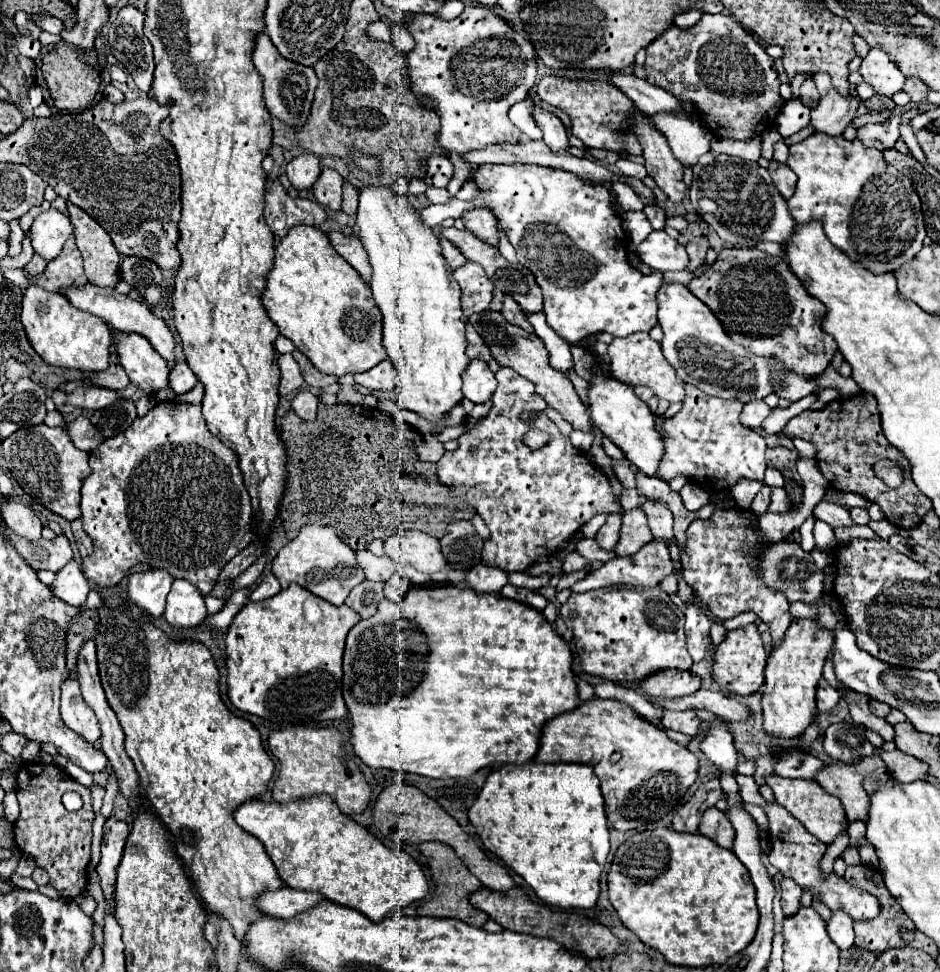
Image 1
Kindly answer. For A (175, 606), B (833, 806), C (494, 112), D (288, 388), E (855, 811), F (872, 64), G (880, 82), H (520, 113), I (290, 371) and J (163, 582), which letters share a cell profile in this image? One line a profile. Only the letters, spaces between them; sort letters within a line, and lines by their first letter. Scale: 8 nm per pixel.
A
B
C
D I
E
F G
H
J

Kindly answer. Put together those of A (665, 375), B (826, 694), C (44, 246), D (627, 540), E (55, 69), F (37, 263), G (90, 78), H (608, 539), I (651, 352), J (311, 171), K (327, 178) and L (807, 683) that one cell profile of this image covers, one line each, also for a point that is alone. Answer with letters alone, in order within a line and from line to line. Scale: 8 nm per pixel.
A I
B
C
D
E G
F
H
J
K
L

